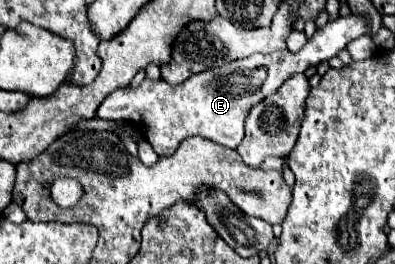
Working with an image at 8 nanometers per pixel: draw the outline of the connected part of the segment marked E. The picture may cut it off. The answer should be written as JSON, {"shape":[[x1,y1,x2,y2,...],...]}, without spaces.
{"shape":[[337,17,323,29,317,29,315,35,297,53,291,53,287,49,271,55,255,53,245,59,229,61,221,67,197,73,181,85,169,85,163,79,143,79,143,83,135,89,121,87,107,95,97,109,97,117,135,125,141,133,145,133,145,139,161,157,173,155,177,145,193,135,201,135,229,149,237,149,245,135,245,119,255,103,275,93,291,75,303,73,311,65,319,65,321,61,337,57,337,53,345,49,349,41,369,33,369,27,365,25,365,17]]}

